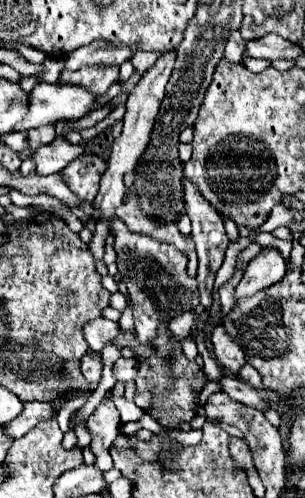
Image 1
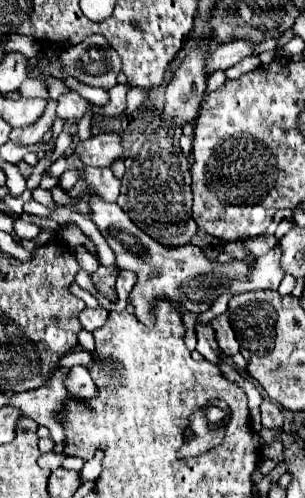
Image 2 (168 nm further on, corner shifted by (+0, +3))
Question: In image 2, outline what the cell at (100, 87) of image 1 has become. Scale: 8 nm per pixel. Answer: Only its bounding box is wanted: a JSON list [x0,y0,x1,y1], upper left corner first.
[56,90,88,120]

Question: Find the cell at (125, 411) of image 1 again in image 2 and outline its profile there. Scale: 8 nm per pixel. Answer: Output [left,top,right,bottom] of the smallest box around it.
[66,366,98,398]

